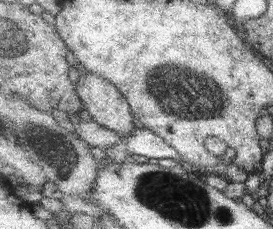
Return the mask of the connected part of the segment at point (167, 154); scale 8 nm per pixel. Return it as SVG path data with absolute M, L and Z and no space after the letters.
M136 128L126 140L128 155L144 155L150 159L174 159L180 163L184 162L182 155L174 147L148 128Z

